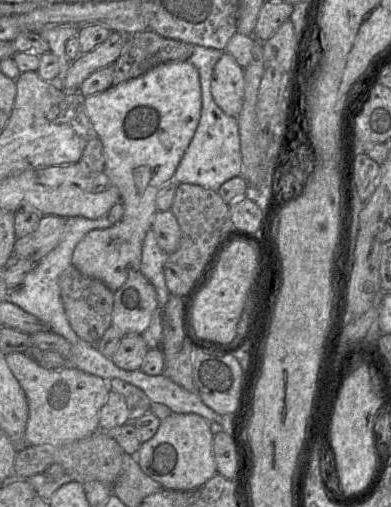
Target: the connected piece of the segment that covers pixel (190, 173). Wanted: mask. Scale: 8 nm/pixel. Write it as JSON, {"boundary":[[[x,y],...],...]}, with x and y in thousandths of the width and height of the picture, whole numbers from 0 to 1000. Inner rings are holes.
{"boundary":[[[512,89],[494,91],[481,120],[504,134],[512,150],[517,178],[514,229],[486,286],[432,359],[499,363],[558,377],[570,361],[616,343],[619,304],[609,233],[570,221],[552,205],[540,181],[545,136],[573,103]]]}

